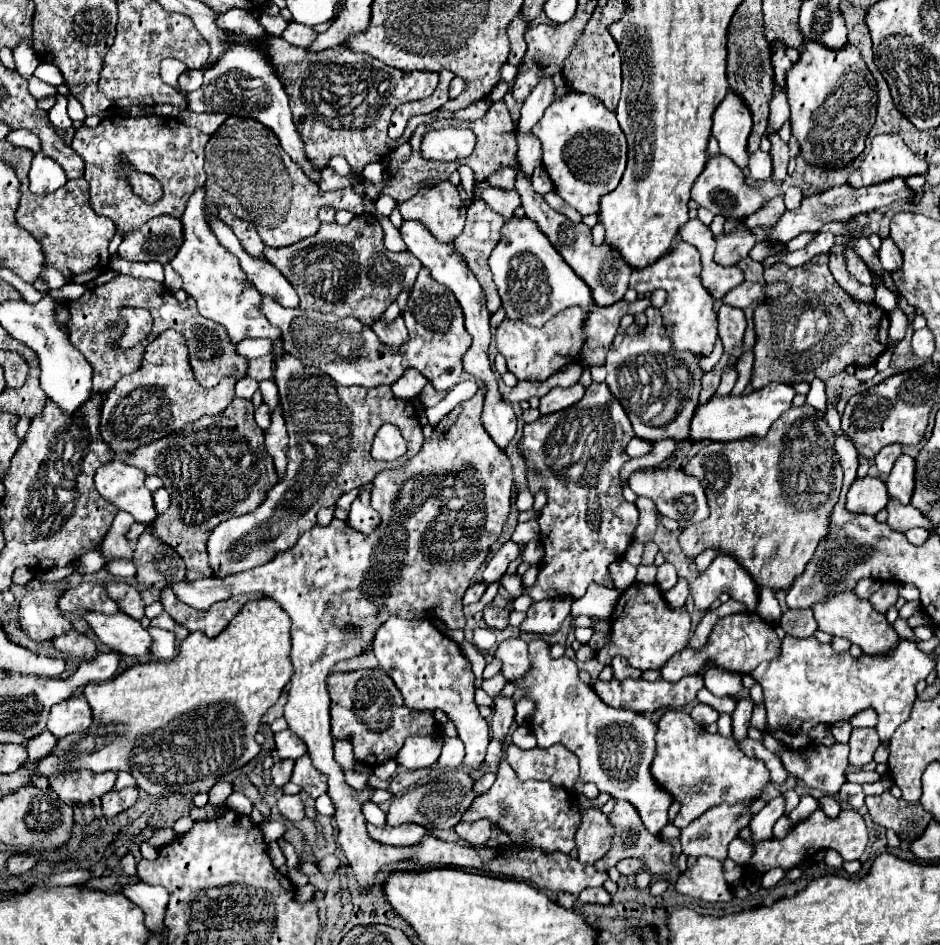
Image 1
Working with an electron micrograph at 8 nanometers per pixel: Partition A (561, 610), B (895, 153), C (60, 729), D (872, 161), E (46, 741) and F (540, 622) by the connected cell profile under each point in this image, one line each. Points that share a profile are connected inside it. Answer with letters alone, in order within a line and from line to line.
A F
B D
C
E

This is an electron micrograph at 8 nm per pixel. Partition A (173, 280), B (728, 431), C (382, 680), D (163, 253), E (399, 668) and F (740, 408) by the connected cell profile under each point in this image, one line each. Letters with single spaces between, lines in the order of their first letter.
A
B F
C
D
E

